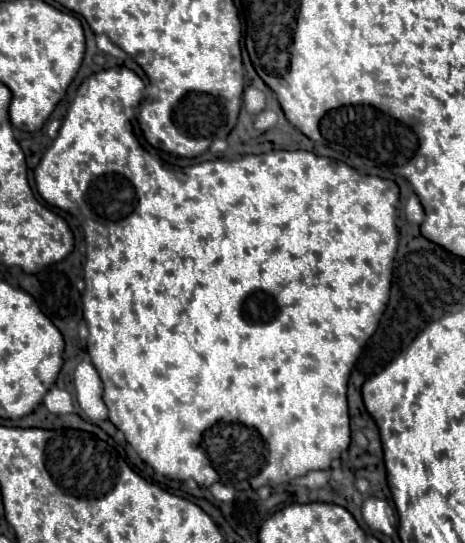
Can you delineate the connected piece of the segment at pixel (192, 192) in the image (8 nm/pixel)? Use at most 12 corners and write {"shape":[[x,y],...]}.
{"shape":[[88,76],[38,194],[158,474],[330,468],[396,182],[166,168]]}

